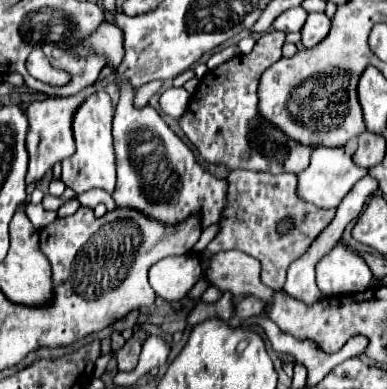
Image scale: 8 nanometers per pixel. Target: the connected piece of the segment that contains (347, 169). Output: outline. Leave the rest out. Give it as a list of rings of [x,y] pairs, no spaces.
[[[315,147],[311,153],[311,165],[297,175],[299,197],[313,205],[323,205],[325,209],[337,207],[339,201],[351,191],[351,187],[367,175],[367,169],[353,163],[353,153],[347,147]]]

